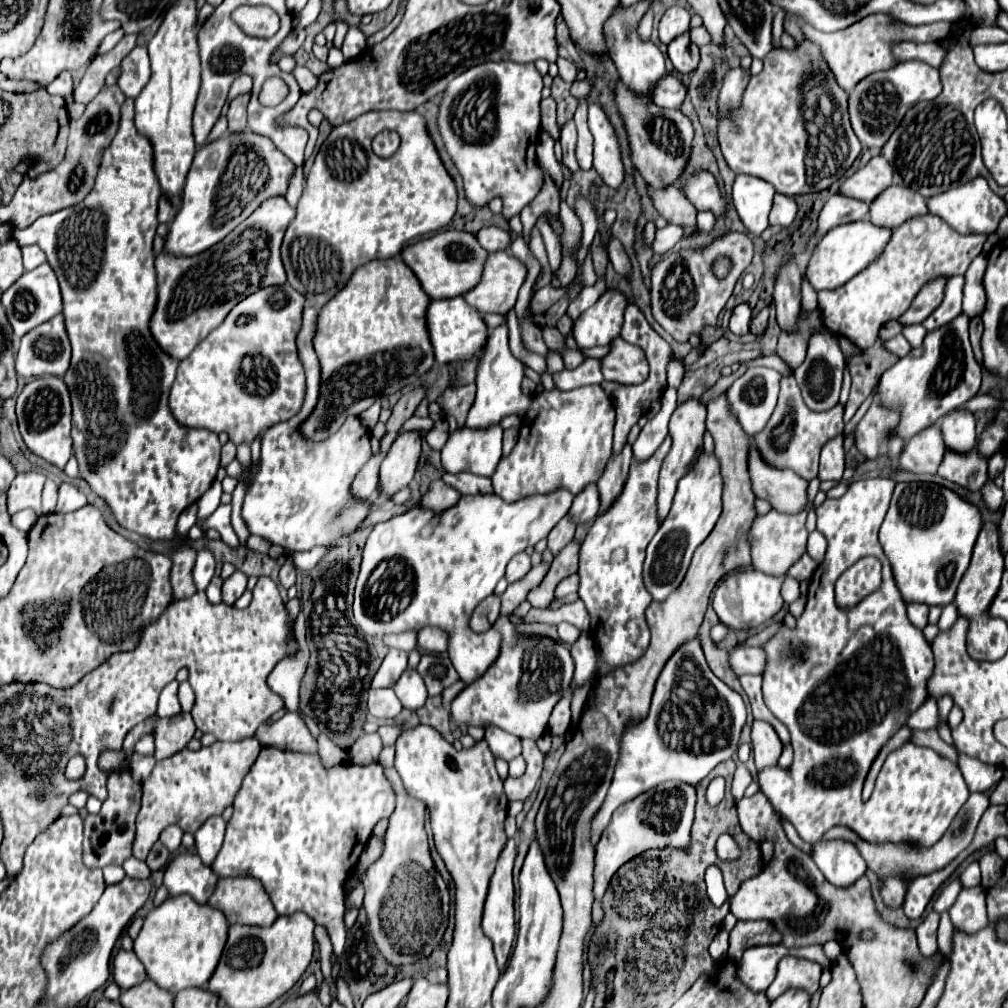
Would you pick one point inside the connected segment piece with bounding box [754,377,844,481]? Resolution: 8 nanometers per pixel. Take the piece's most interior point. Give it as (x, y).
(793, 438)

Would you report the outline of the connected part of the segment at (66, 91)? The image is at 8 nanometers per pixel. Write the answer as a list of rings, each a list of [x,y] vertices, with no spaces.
[[[66,71],[66,73],[60,73],[58,79],[54,83],[48,85],[48,91],[54,93],[54,95],[64,95],[68,97],[72,91],[74,91],[74,81],[72,81],[72,75]]]

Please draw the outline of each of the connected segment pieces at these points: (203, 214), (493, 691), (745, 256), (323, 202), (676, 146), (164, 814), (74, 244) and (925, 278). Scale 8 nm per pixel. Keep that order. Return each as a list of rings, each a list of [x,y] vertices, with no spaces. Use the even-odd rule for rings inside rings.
[[[252,131],[226,135],[214,143],[204,145],[194,155],[194,163],[184,185],[182,207],[170,225],[164,251],[176,257],[192,257],[210,249],[250,215],[248,207],[252,207],[254,203],[262,203],[262,199],[268,199],[272,195],[284,195],[292,171],[292,161],[276,151],[276,145],[272,145],[268,137],[256,135]]]
[[[508,615],[500,617],[494,627],[504,635],[500,659],[474,683],[470,683],[452,701],[452,719],[456,725],[496,725],[520,739],[540,739],[546,733],[548,717],[560,697],[570,689],[574,675],[574,659],[566,645],[558,645],[546,637],[516,637],[516,625]]]
[[[728,231],[726,235],[714,239],[702,249],[680,249],[652,267],[652,315],[654,319],[676,339],[688,341],[694,333],[698,335],[704,325],[716,325],[716,319],[724,305],[728,303],[736,281],[742,277],[754,255],[752,239],[746,233]],[[726,255],[732,259],[732,271],[726,279],[718,281],[712,275],[712,263],[716,257]]]
[[[368,111],[348,123],[342,123],[334,127],[328,139],[322,143],[316,161],[306,177],[296,217],[288,225],[288,231],[284,235],[282,263],[288,275],[288,283],[296,291],[300,291],[316,309],[322,309],[324,303],[328,303],[336,295],[336,291],[346,285],[356,267],[372,259],[396,257],[402,251],[404,243],[408,243],[410,239],[446,227],[456,213],[456,199],[456,185],[436,153],[422,115],[418,115],[416,111]],[[384,129],[396,131],[402,139],[400,149],[388,159],[374,155],[370,147],[374,135]]]
[[[618,83],[616,87],[616,105],[628,129],[632,161],[640,171],[640,175],[644,177],[644,181],[656,189],[674,185],[676,179],[684,173],[692,153],[694,129],[690,119],[678,109],[660,109],[658,105],[650,105],[648,101],[630,95],[624,83]]]
[[[244,739],[240,743],[220,743],[200,751],[184,749],[172,759],[158,761],[150,777],[142,783],[142,807],[136,821],[134,857],[144,861],[158,841],[164,827],[176,823],[188,833],[196,833],[198,827],[212,815],[222,815],[226,807],[232,807],[236,793],[242,787],[242,779],[258,759],[262,745],[258,739]]]
[[[126,99],[126,103],[122,105],[120,129],[118,129],[116,137],[112,139],[110,147],[102,155],[102,165],[100,165],[96,185],[92,187],[92,191],[80,203],[76,203],[68,209],[44,215],[40,219],[36,219],[26,229],[14,229],[14,237],[18,239],[20,245],[36,243],[38,247],[42,247],[42,251],[48,257],[48,263],[52,265],[52,269],[56,271],[56,277],[60,281],[62,299],[64,299],[66,331],[68,331],[70,345],[72,345],[72,363],[70,363],[70,369],[64,375],[64,383],[66,383],[66,387],[70,391],[70,399],[72,399],[72,439],[74,439],[74,455],[76,455],[78,467],[80,467],[80,477],[86,479],[90,489],[110,505],[118,523],[122,527],[126,527],[128,531],[140,533],[140,535],[150,537],[150,539],[174,539],[176,537],[178,515],[188,505],[196,503],[204,495],[204,491],[212,485],[212,481],[216,479],[216,473],[220,469],[220,449],[222,449],[222,445],[220,445],[216,433],[210,433],[210,431],[204,431],[204,429],[188,429],[172,417],[172,413],[168,409],[168,393],[170,393],[170,387],[176,379],[178,361],[172,359],[170,355],[164,355],[160,351],[160,347],[156,347],[156,341],[152,339],[152,335],[148,331],[148,319],[152,317],[152,307],[156,307],[156,271],[154,271],[152,239],[154,239],[156,227],[158,227],[156,211],[158,211],[158,199],[162,195],[160,183],[158,183],[156,173],[154,173],[154,161],[152,159],[154,159],[152,143],[148,143],[148,139],[144,135],[140,135],[136,125],[134,125],[134,101]]]
[[[932,213],[916,215],[904,221],[900,227],[892,229],[892,237],[886,243],[882,255],[874,259],[864,271],[860,271],[836,291],[818,291],[818,311],[822,315],[822,325],[834,335],[848,337],[862,349],[872,347],[880,327],[898,319],[926,283],[938,277],[964,275],[972,259],[982,253],[984,243],[986,235],[962,235]]]

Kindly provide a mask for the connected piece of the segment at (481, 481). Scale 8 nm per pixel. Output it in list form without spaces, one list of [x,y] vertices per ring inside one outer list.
[[[464,471],[464,473],[456,473],[456,475],[444,473],[442,479],[444,479],[444,483],[456,487],[462,495],[468,495],[468,493],[470,495],[476,495],[480,491],[492,493],[492,485],[490,485],[490,479],[488,477],[478,477],[478,475],[472,475],[472,473],[466,473]]]

